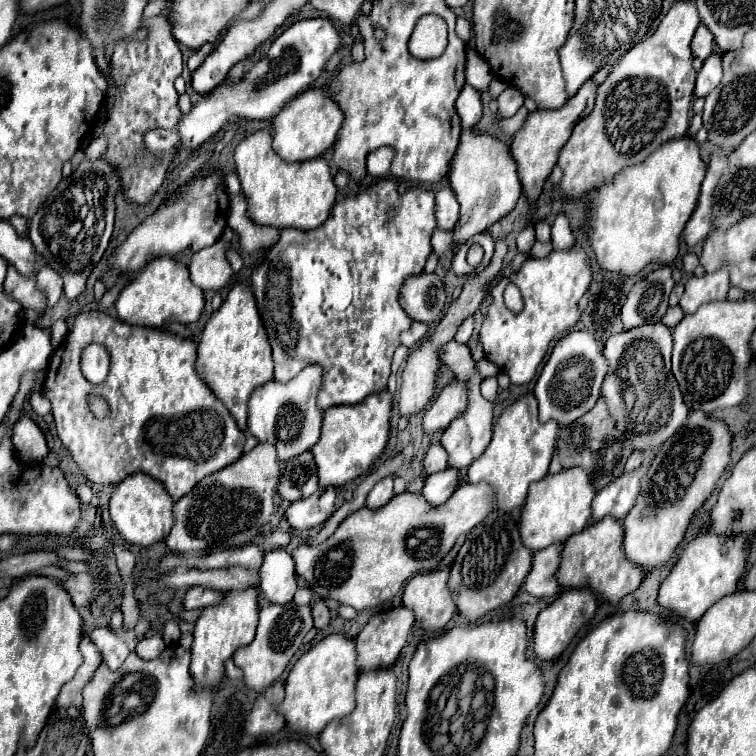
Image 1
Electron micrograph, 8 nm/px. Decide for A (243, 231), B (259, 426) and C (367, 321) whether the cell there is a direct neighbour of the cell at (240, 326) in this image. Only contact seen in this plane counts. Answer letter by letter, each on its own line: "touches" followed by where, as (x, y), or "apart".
A: apart
B: touches (259, 386)
C: touches (264, 328)

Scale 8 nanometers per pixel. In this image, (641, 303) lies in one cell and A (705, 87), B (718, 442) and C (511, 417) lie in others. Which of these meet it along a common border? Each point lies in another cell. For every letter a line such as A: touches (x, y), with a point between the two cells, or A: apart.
A: apart
B: apart
C: apart

